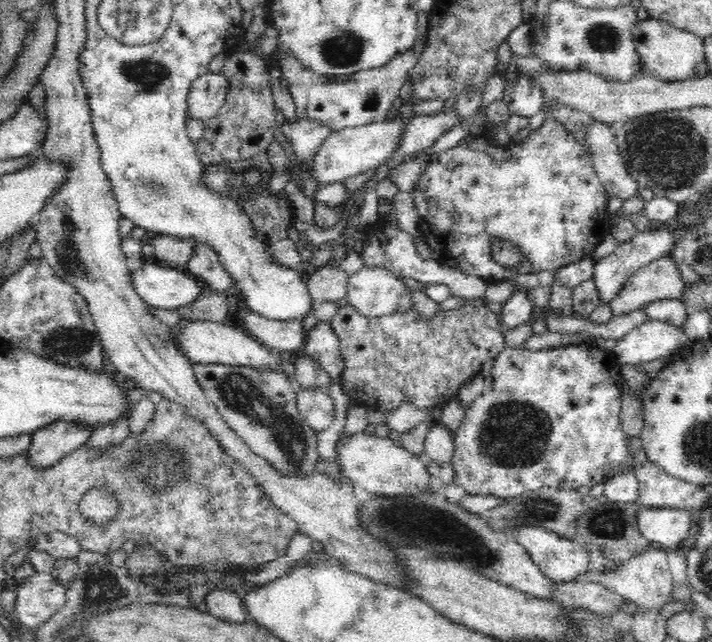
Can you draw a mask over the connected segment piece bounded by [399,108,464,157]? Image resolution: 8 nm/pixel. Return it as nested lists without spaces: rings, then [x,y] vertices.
[[[452,108],[433,115],[415,115],[406,127],[399,153],[409,157],[414,152],[424,151],[462,122],[464,121],[460,120],[458,112]]]

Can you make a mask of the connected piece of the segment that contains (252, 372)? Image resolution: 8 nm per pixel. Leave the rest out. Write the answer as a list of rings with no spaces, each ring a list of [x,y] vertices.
[[[193,364],[193,369],[204,389],[206,396],[216,405],[220,416],[230,428],[248,444],[252,452],[263,456],[274,468],[284,476],[311,476],[318,459],[316,433],[306,424],[297,407],[297,394],[292,389],[290,379],[280,371],[258,370],[232,366],[227,364]]]

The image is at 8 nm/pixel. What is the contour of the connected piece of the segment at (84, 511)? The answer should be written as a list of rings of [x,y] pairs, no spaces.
[[[97,485],[88,488],[82,495],[77,505],[77,512],[80,512],[86,521],[105,527],[114,519],[120,518],[122,505],[118,501],[118,496],[114,495],[110,489],[106,489],[104,485]]]

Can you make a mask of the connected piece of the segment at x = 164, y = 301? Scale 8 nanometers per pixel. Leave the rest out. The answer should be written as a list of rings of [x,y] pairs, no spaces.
[[[149,260],[133,271],[136,292],[155,308],[173,309],[192,304],[206,289],[189,272],[161,267],[155,260]]]

